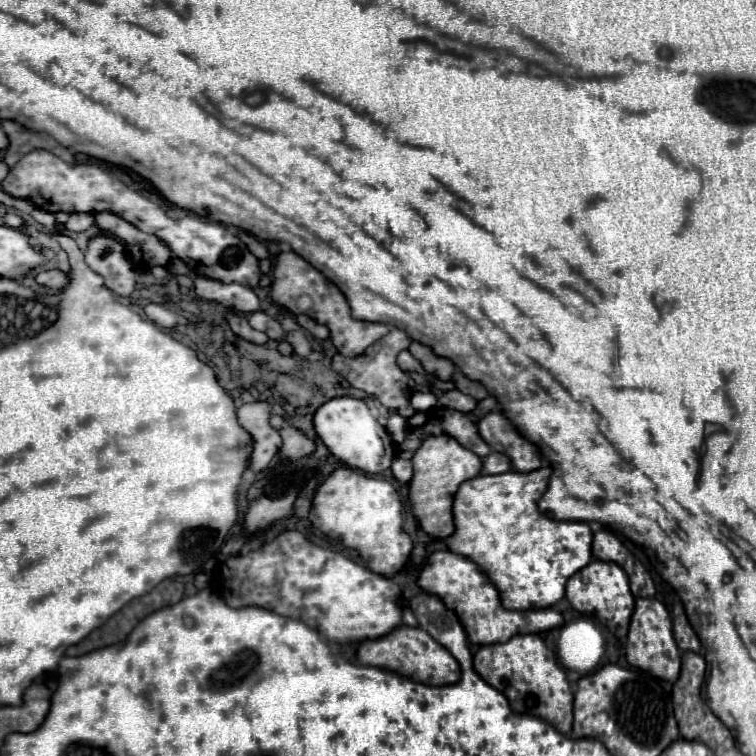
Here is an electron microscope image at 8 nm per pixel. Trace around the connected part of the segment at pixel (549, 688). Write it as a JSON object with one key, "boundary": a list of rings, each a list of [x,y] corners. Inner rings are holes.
{"boundary":[[[515,635],[507,643],[481,647],[473,657],[473,667],[493,689],[503,693],[511,709],[519,715],[539,717],[567,735],[573,723],[573,693],[555,655],[541,641],[539,635]]]}

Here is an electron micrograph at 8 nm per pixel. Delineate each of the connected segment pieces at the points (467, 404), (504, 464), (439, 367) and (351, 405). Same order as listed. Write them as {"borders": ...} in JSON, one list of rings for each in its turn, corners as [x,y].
{"borders":[[[[457,389],[447,391],[447,393],[441,397],[441,403],[443,403],[445,407],[451,407],[451,409],[461,411],[461,413],[471,413],[471,411],[475,409],[475,405],[477,405],[477,401],[475,401],[473,397],[465,395],[465,393],[457,391]]],[[[493,451],[491,455],[487,455],[487,457],[483,459],[483,469],[481,469],[481,473],[483,473],[483,475],[497,475],[497,473],[507,473],[509,469],[511,469],[509,457],[503,455],[503,453]]],[[[413,341],[409,345],[409,353],[423,365],[423,369],[435,377],[439,377],[441,381],[449,381],[453,371],[455,371],[455,365],[449,361],[449,359],[443,359],[443,357],[437,357],[429,347]]],[[[353,397],[329,399],[315,411],[313,427],[333,457],[365,473],[381,473],[389,469],[393,457],[397,455],[387,429],[375,421],[371,409],[359,399]]]]}

